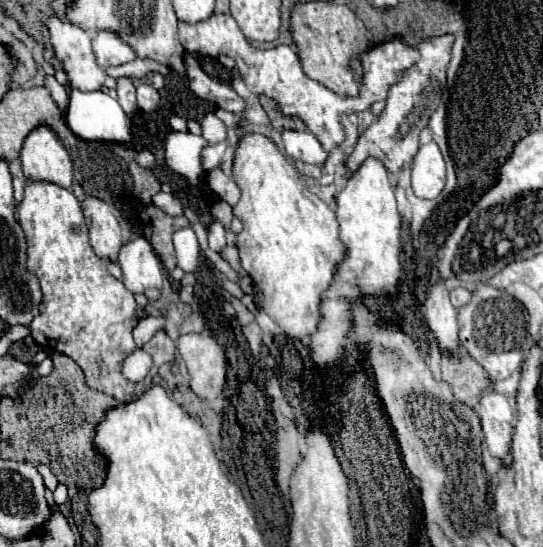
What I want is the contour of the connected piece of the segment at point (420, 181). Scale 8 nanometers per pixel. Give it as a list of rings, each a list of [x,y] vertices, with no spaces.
[[[427,143],[413,159],[413,193],[421,199],[435,199],[445,187],[445,161],[435,143]]]

